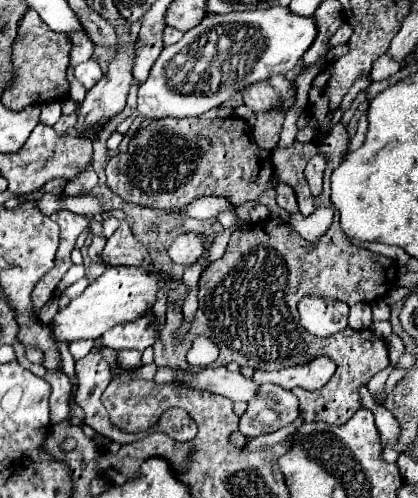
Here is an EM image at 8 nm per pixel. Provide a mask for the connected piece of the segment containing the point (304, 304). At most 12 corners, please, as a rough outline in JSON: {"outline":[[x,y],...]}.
{"outline":[[308,296],[300,324],[314,336],[348,328],[348,304]]}

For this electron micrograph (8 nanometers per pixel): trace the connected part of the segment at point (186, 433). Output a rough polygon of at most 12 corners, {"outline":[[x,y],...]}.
{"outline":[[170,408],[154,430],[180,442],[196,436],[196,424],[182,408]]}

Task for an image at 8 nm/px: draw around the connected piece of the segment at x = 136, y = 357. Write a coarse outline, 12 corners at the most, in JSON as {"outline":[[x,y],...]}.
{"outline":[[120,350],[118,364],[124,370],[142,366],[140,350]]}

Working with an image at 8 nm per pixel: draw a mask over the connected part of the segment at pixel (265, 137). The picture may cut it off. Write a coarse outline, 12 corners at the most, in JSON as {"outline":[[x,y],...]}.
{"outline":[[284,112],[256,116],[256,144],[274,150]]}

